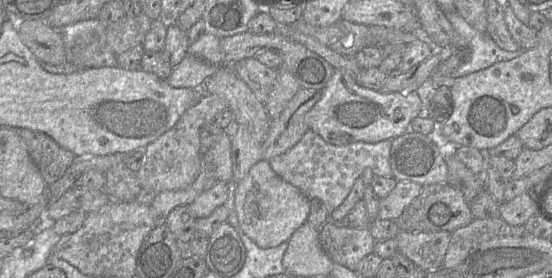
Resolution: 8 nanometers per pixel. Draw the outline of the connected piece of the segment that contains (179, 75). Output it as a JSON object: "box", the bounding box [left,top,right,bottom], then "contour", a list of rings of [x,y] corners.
{"box":[167,54,219,89],"contour":[[[187,54],[173,68],[167,82],[173,88],[200,89],[206,79],[214,74],[219,66]]]}

